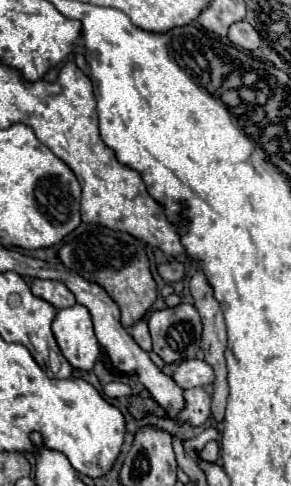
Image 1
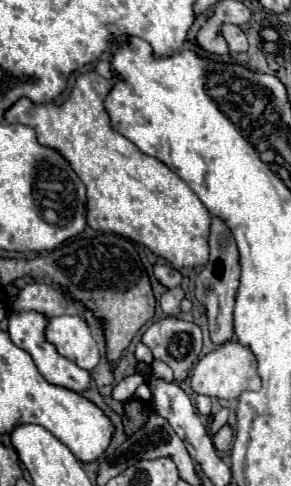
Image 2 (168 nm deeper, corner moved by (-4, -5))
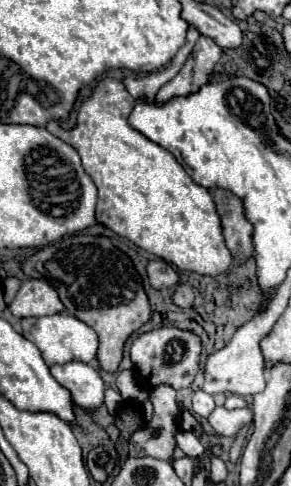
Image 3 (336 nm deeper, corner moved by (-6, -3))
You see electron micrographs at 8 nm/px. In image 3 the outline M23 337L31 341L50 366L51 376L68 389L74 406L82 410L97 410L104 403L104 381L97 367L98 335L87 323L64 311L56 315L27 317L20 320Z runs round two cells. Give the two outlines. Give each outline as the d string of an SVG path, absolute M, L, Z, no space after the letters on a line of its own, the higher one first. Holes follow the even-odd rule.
M64 311L56 315L27 317L20 320L23 337L31 341L41 352L47 366L81 361L97 365L98 335L87 323Z
M71 361L50 366L51 376L68 389L74 406L82 410L97 410L104 403L104 381L97 365Z

